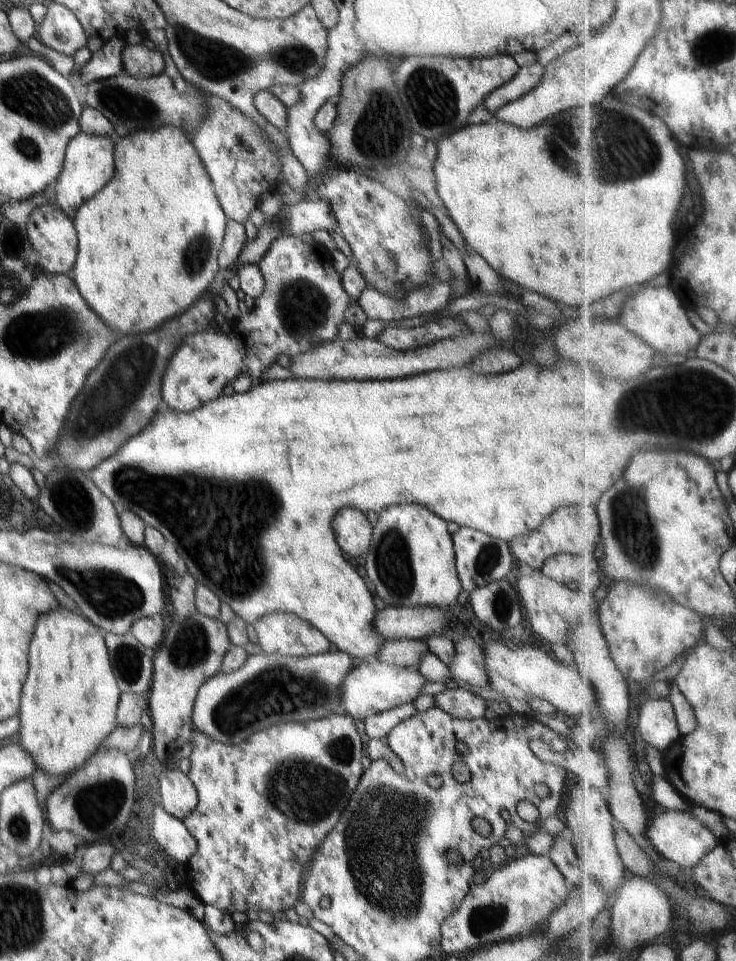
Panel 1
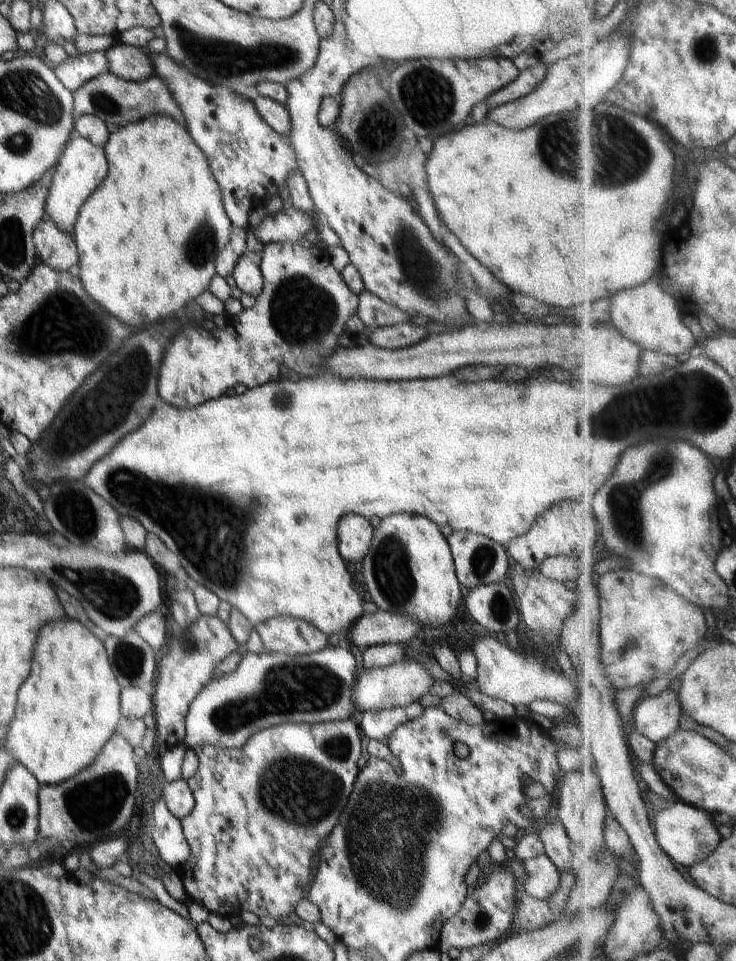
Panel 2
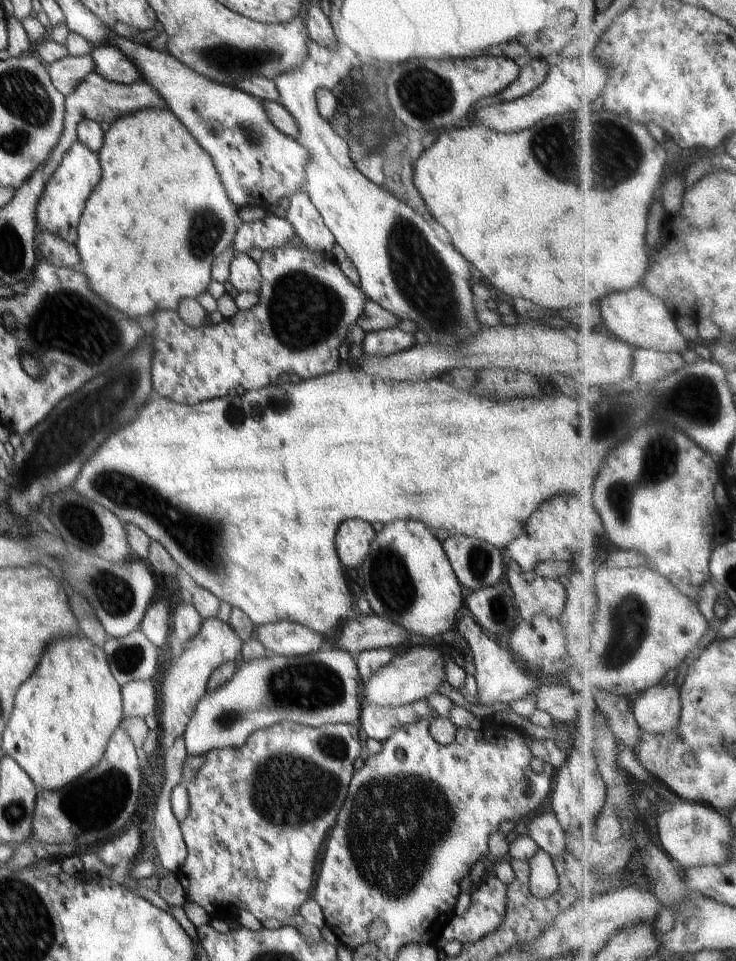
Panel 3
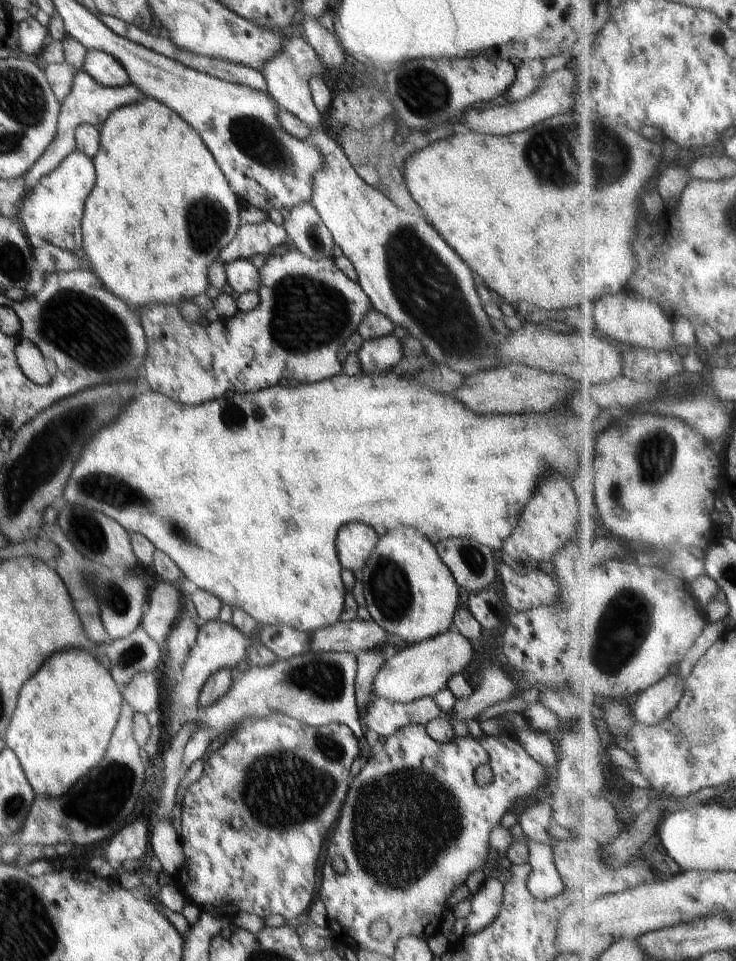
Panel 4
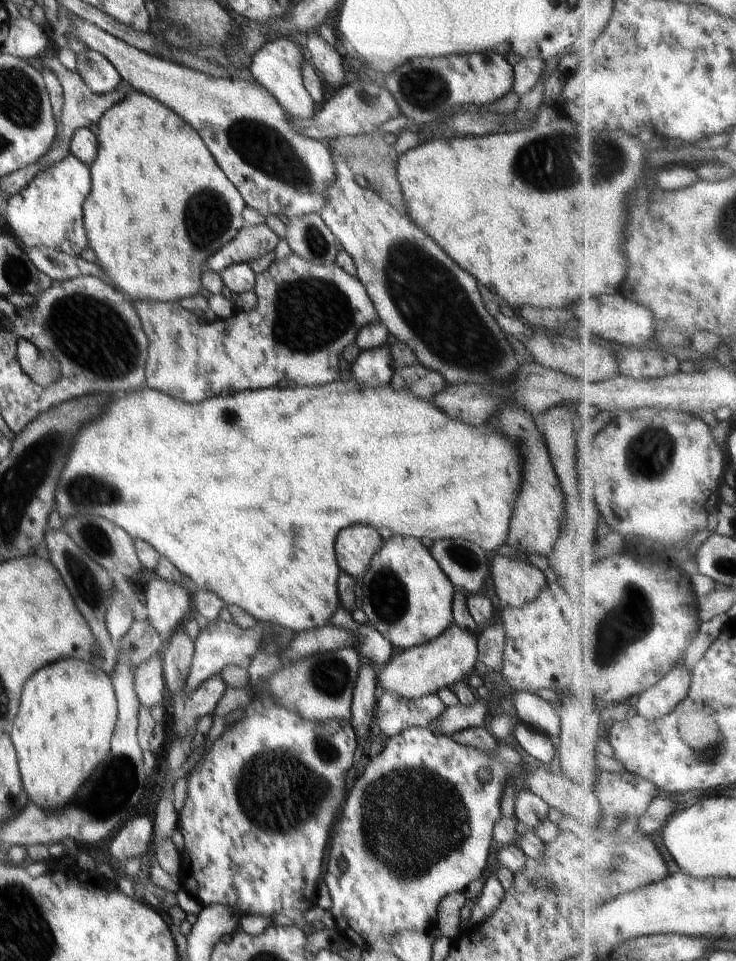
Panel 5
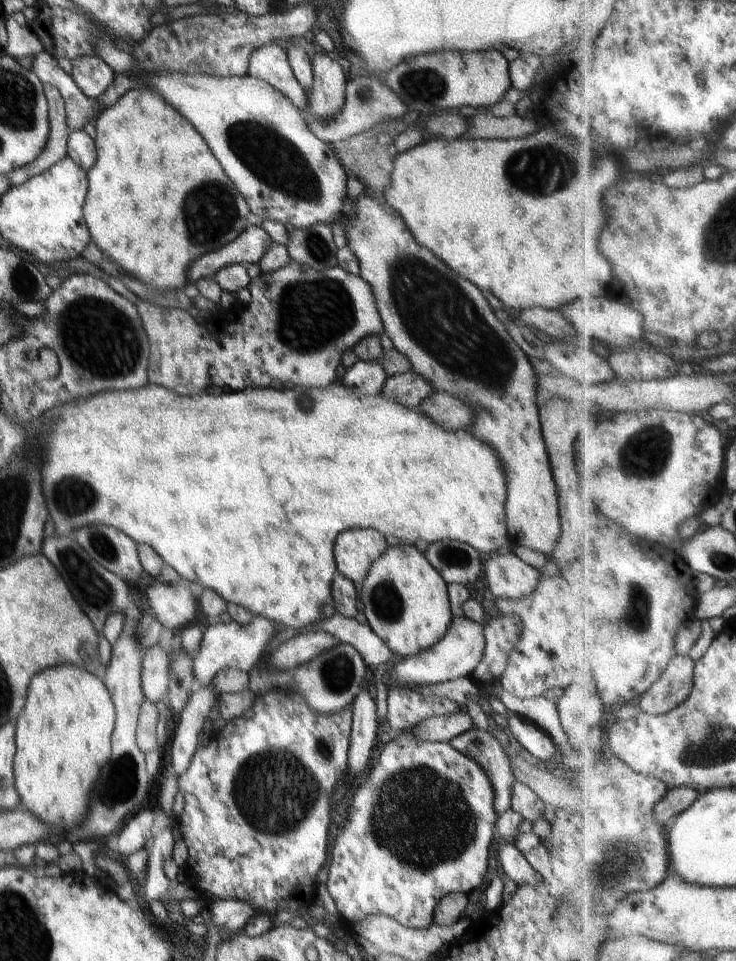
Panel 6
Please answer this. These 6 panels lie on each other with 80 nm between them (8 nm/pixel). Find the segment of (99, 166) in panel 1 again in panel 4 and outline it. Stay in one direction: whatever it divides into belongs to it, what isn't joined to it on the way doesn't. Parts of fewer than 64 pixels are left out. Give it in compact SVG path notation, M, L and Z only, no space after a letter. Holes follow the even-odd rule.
M74 149L62 162L48 174L45 174L30 189L23 200L17 218L26 238L32 234L40 236L46 243L62 250L73 252L82 246L81 220L86 199L96 182L93 159L82 151Z

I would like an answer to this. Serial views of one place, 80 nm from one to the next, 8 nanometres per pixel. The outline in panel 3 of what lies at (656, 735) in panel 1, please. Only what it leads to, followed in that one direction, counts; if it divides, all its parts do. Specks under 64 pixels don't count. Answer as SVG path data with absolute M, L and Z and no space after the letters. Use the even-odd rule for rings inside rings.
M670 680L667 684L647 690L637 700L634 710L644 731L666 734L674 732L682 722L683 708L682 685L675 685Z

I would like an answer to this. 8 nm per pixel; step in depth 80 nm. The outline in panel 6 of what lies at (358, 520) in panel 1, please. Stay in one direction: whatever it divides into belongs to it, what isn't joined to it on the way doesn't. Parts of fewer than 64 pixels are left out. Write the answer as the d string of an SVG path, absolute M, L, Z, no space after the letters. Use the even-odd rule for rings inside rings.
M348 530L336 538L334 558L336 572L360 585L372 563L388 549L388 542L378 530Z

